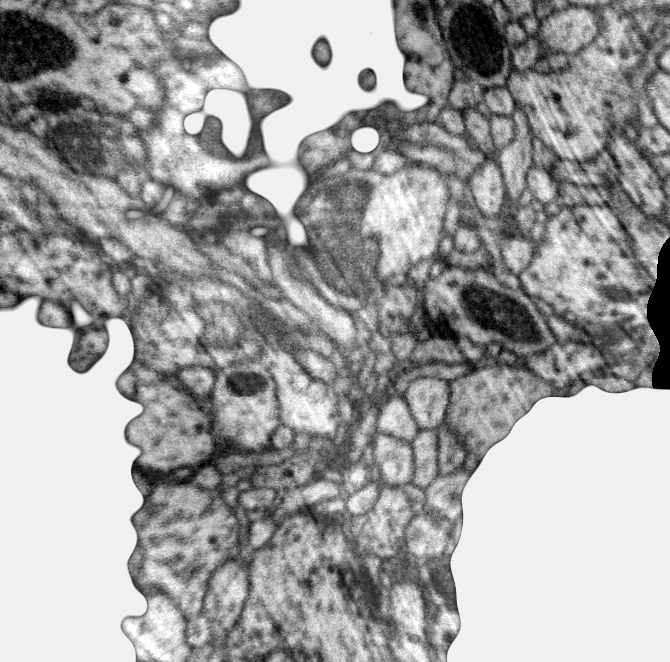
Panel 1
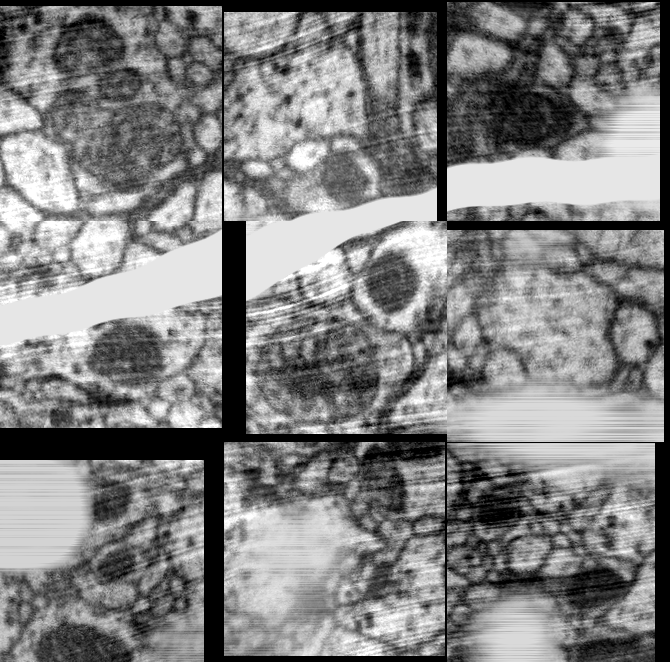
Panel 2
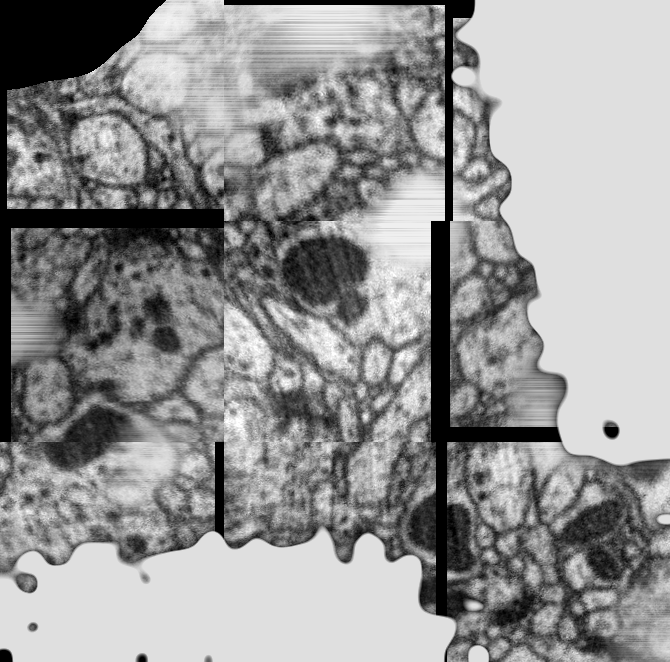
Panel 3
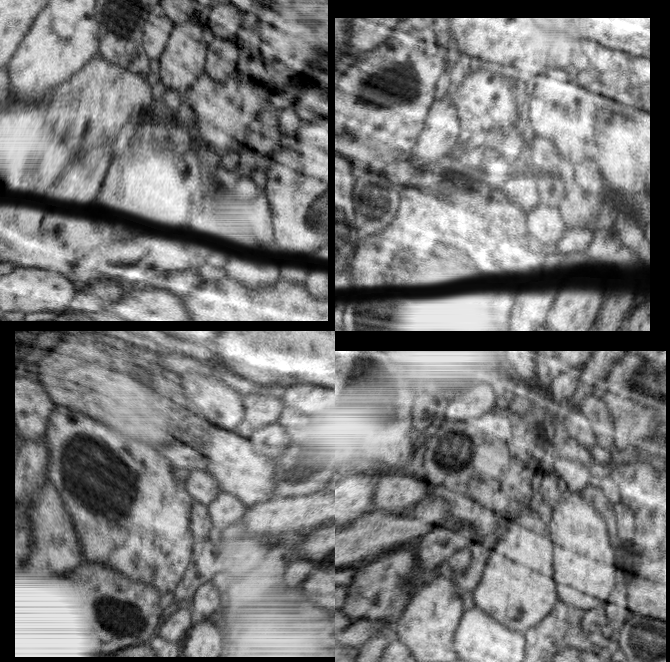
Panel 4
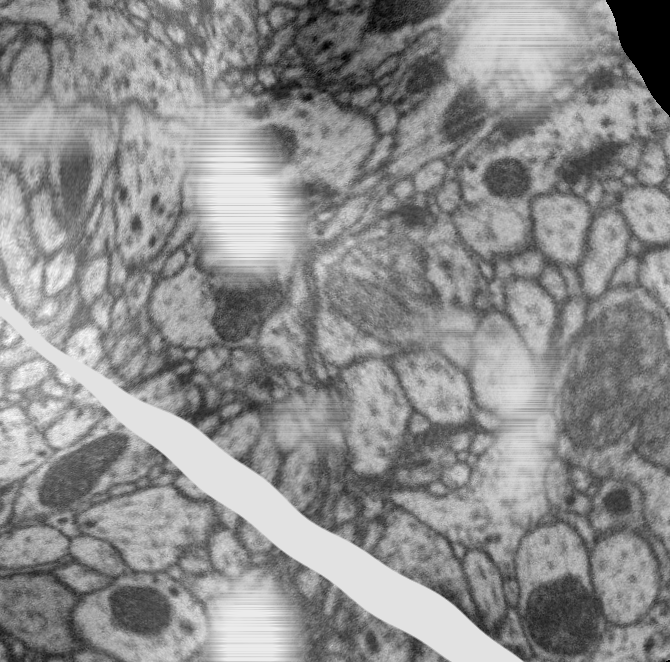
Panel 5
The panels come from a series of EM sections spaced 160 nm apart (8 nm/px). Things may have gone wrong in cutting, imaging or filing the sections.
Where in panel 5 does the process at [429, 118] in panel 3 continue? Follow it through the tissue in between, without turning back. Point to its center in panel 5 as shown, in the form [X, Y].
[151, 616]

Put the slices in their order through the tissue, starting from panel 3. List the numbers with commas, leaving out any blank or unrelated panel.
3, 4, 2, 5, 1

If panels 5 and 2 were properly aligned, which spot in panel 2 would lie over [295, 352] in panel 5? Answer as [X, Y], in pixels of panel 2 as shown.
[441, 380]

